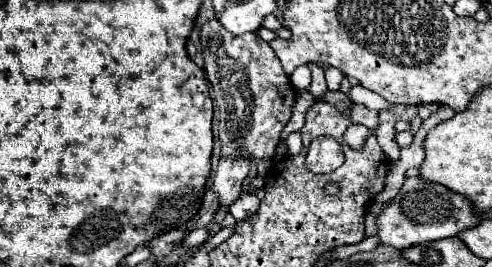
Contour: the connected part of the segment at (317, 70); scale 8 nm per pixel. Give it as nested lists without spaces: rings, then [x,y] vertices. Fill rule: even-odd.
[[[309,63],[307,65],[311,70],[312,81],[308,91],[315,97],[315,89],[328,89],[325,77],[323,77],[323,67],[317,63]]]

